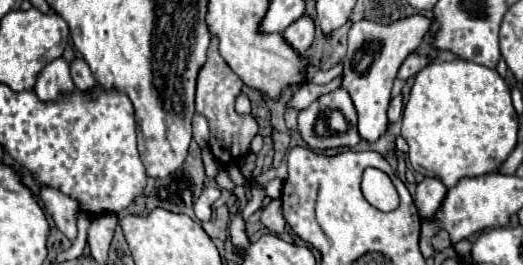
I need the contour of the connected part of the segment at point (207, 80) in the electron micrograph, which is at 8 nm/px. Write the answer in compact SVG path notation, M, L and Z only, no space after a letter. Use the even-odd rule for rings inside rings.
M213 38L207 50L207 62L199 72L197 78L197 98L195 98L195 106L197 112L201 116L205 116L205 120L209 122L209 130L211 130L211 140L209 140L209 148L213 152L213 156L219 160L219 164L227 166L235 166L235 160L249 154L249 144L253 140L253 136L257 134L257 122L253 120L253 116L239 116L235 112L235 100L241 94L243 88L243 80L227 66L227 62L221 58L219 54L219 42Z

